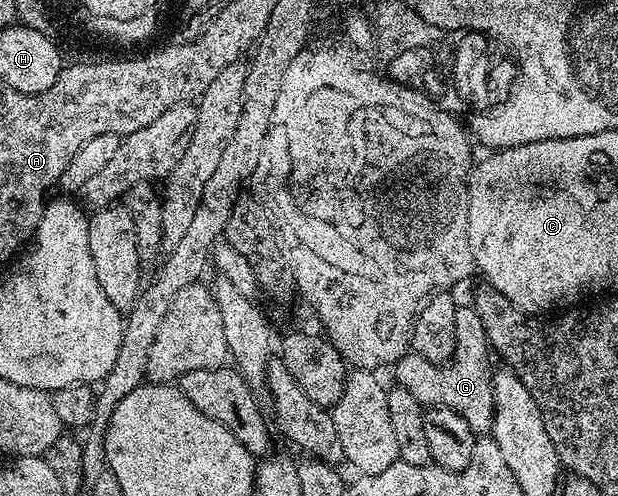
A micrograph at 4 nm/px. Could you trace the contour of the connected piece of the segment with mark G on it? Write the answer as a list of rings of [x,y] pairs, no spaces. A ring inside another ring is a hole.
[[[460,306],[456,309],[456,355],[447,364],[435,364],[415,354],[406,355],[394,365],[395,383],[410,390],[410,394],[414,394],[420,404],[428,408],[454,410],[454,414],[462,414],[462,418],[470,422],[475,432],[488,434],[492,431],[496,417],[492,389],[494,363],[491,359],[493,357],[490,355],[488,335],[482,326],[482,318],[478,318],[472,307]]]

